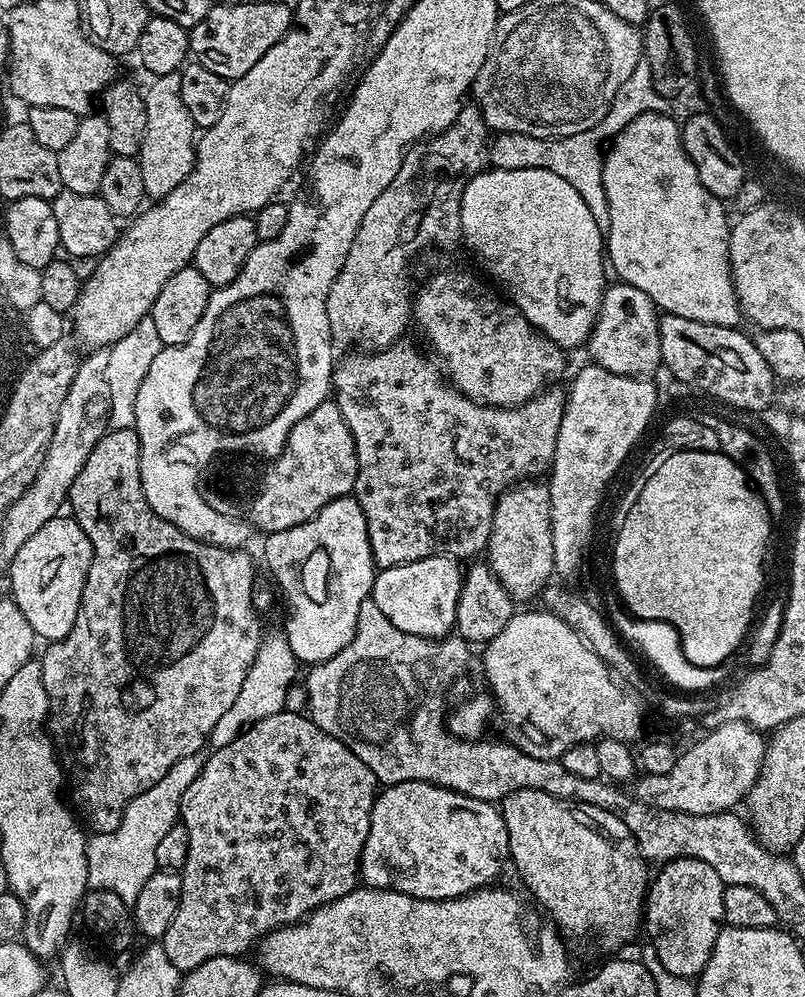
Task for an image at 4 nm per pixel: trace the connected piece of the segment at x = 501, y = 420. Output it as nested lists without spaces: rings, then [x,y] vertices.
[[[397,342],[389,345],[388,348],[358,354],[362,356],[348,356],[341,364],[339,361],[332,370],[331,391],[334,393],[338,410],[342,410],[342,418],[346,418],[346,426],[354,438],[354,446],[358,454],[358,478],[354,495],[356,501],[362,506],[362,514],[366,514],[366,530],[377,569],[402,566],[406,562],[418,562],[422,558],[431,556],[451,556],[460,562],[479,557],[476,555],[479,552],[481,555],[488,546],[497,498],[513,484],[528,477],[539,477],[536,476],[539,472],[549,471],[558,442],[558,430],[562,426],[566,399],[563,391],[559,392],[556,386],[552,386],[533,400],[528,400],[525,404],[517,404],[514,408],[494,408],[491,404],[480,404],[477,400],[471,400],[469,396],[461,394],[457,388],[453,388],[437,365],[436,369],[418,349],[404,343]]]

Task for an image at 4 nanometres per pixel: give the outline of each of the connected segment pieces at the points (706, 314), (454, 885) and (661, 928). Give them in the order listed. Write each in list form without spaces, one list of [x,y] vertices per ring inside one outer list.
[[[663,112],[644,113],[634,118],[625,129],[622,129],[615,139],[611,141],[610,147],[603,153],[604,173],[602,182],[605,184],[606,200],[610,206],[610,243],[606,248],[606,260],[617,272],[623,283],[642,290],[642,294],[649,296],[656,304],[661,313],[677,316],[678,318],[690,318],[694,322],[706,322],[714,326],[737,327],[741,323],[742,313],[740,303],[736,300],[736,291],[732,285],[732,270],[728,267],[728,233],[730,231],[730,219],[724,213],[725,201],[719,200],[706,186],[702,186],[702,178],[698,178],[698,170],[694,170],[694,162],[684,149],[684,143],[680,141],[681,125],[671,120],[671,115]]]
[[[407,780],[397,784],[387,785],[377,795],[372,813],[370,814],[370,834],[366,838],[366,846],[360,855],[360,875],[359,879],[370,888],[388,888],[392,892],[410,894],[414,898],[423,900],[452,900],[455,896],[466,896],[469,892],[474,892],[493,883],[492,880],[500,872],[500,867],[506,864],[508,855],[508,831],[501,809],[493,801],[479,800],[464,796],[460,792],[455,792],[449,788],[443,788],[440,784],[432,784],[428,780]]]
[[[678,857],[659,865],[660,873],[651,877],[646,903],[642,909],[642,924],[648,928],[647,943],[657,951],[663,966],[678,976],[699,977],[710,962],[714,942],[725,927],[722,894],[725,885],[718,873],[706,862],[692,857]]]

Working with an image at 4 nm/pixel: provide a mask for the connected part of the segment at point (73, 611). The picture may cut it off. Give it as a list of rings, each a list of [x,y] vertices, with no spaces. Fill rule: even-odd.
[[[71,515],[56,516],[42,530],[26,538],[22,550],[14,554],[6,579],[12,587],[10,598],[26,614],[26,622],[35,630],[41,641],[51,642],[66,638],[78,618],[78,606],[82,602],[82,586],[86,586],[86,574],[92,561],[92,543],[82,526]]]

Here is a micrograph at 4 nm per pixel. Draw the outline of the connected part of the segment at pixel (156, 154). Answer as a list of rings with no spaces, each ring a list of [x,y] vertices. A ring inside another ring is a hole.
[[[171,72],[155,77],[152,84],[145,87],[146,131],[139,148],[137,160],[142,170],[145,195],[153,201],[163,199],[187,180],[196,163],[196,127],[190,110],[183,105],[181,96],[181,74]]]

